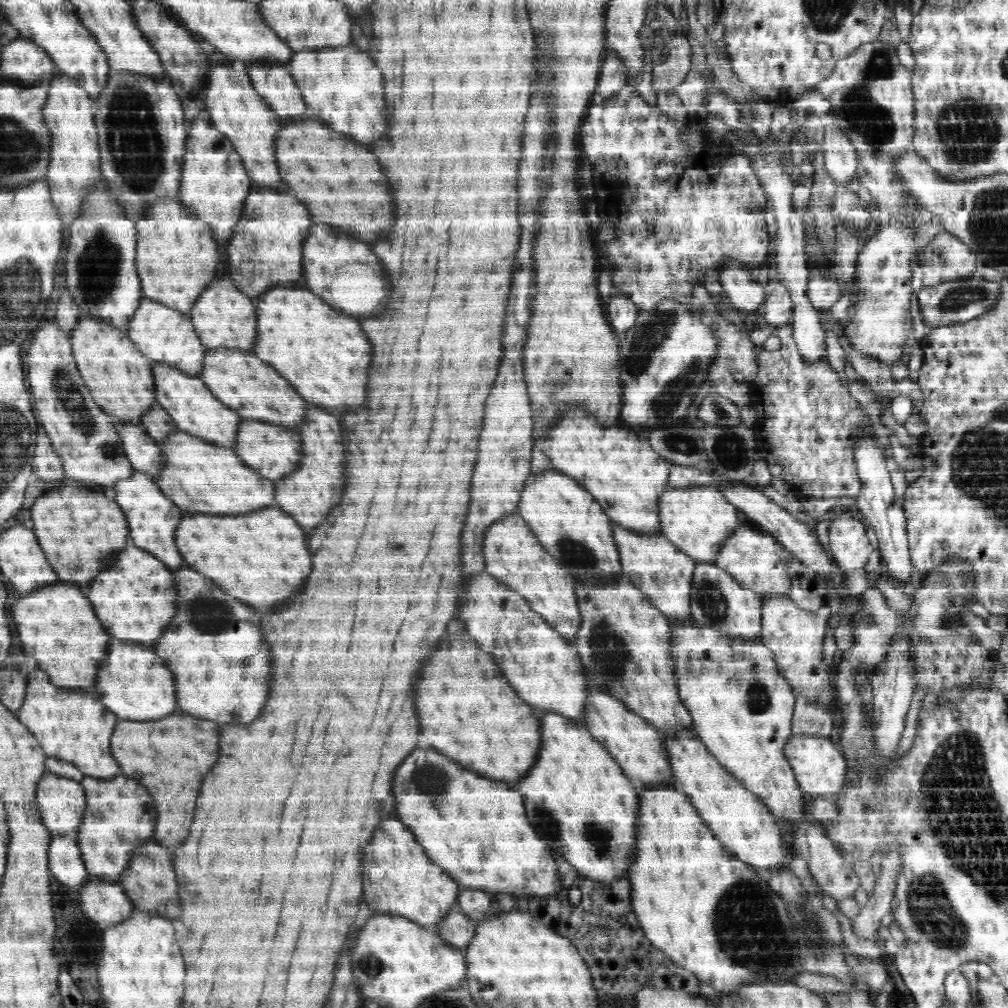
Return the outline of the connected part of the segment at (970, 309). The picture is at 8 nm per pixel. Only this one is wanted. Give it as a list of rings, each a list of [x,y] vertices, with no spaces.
[[[964,277],[937,284],[935,287],[922,287],[917,292],[920,314],[927,331],[938,326],[954,323],[967,323],[970,320],[979,319],[980,316],[992,312],[996,306],[996,300],[1000,300],[1001,285],[984,278]]]

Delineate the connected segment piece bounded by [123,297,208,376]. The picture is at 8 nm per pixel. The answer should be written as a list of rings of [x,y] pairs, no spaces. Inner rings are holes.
[[[144,297],[140,300],[134,316],[128,319],[123,329],[140,352],[144,353],[154,364],[162,362],[192,376],[202,374],[203,358],[208,348],[199,339],[188,315],[173,308],[166,308],[164,304],[158,304]]]

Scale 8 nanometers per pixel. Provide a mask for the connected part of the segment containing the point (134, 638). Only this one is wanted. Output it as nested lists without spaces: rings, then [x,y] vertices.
[[[130,540],[120,550],[120,558],[112,562],[110,568],[99,572],[87,586],[87,599],[91,601],[95,615],[110,632],[110,636],[118,641],[154,644],[156,638],[160,638],[162,632],[167,630],[167,624],[178,611],[174,570],[152,553],[134,546]]]

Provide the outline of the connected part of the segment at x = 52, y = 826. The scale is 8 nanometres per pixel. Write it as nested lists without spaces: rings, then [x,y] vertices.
[[[46,770],[37,785],[35,799],[39,816],[52,835],[76,835],[87,807],[81,782]]]

